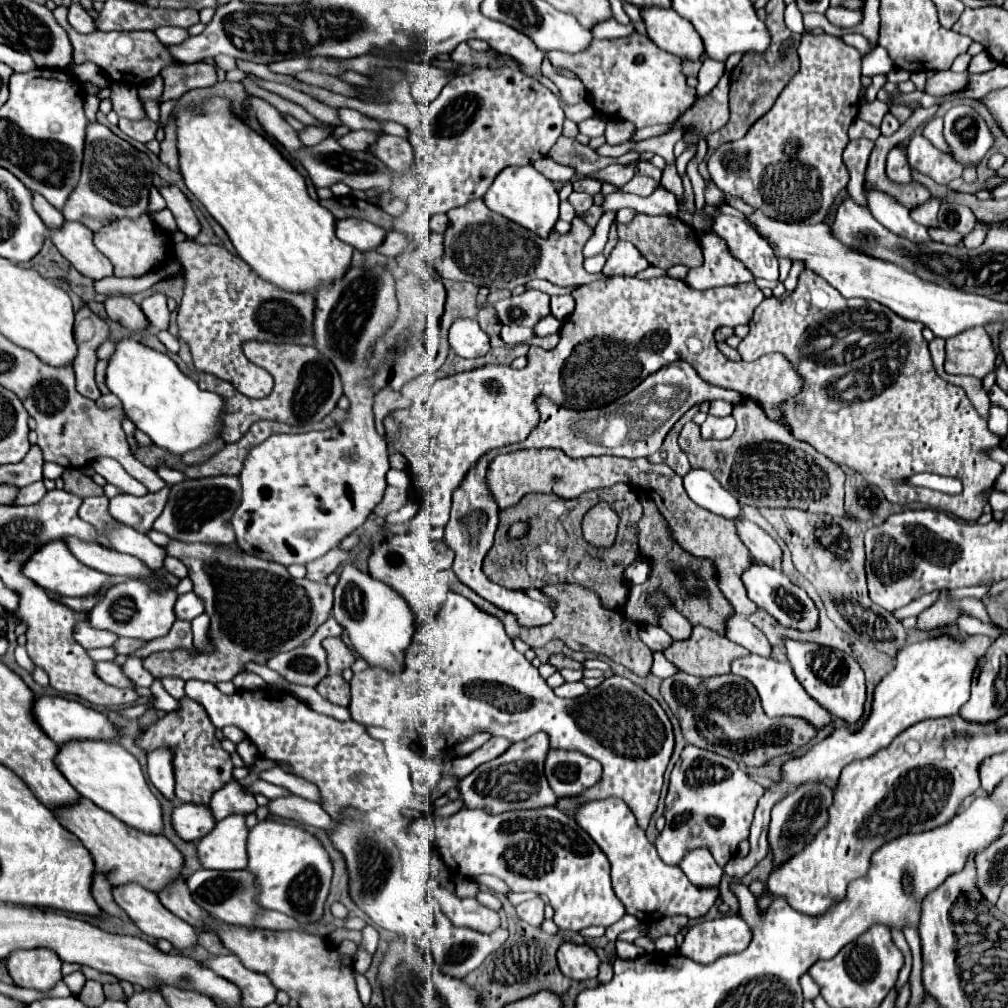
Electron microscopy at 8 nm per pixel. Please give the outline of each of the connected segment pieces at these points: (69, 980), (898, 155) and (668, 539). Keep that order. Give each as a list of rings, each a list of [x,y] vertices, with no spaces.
[[[74,972],[74,974],[70,974],[70,976],[64,976],[64,982],[68,984],[70,992],[72,992],[74,996],[78,996],[78,994],[82,992],[82,988],[84,988],[84,982],[86,982],[86,976],[84,976],[82,972]]]
[[[890,150],[888,162],[886,162],[886,174],[896,182],[896,184],[910,184],[912,182],[912,172],[906,162],[906,156],[900,150]]]
[[[640,496],[640,504],[644,508],[642,518],[638,520],[638,546],[640,546],[640,558],[644,558],[650,564],[648,580],[640,586],[632,586],[628,592],[628,600],[624,604],[624,616],[630,620],[636,620],[640,624],[656,624],[656,612],[646,606],[646,596],[654,590],[664,590],[666,596],[674,602],[674,606],[692,622],[692,626],[708,626],[720,634],[724,634],[724,622],[734,612],[732,606],[728,606],[728,600],[720,596],[720,588],[716,584],[714,568],[708,560],[700,560],[686,550],[682,550],[674,538],[670,536],[670,530],[660,516],[656,504],[652,504],[652,498]]]

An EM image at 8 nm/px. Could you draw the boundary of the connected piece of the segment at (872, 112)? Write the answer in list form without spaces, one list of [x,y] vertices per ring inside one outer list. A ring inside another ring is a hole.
[[[874,100],[874,102],[868,102],[868,104],[862,104],[859,108],[858,116],[874,126],[880,126],[884,114],[888,112],[888,106],[880,100]]]

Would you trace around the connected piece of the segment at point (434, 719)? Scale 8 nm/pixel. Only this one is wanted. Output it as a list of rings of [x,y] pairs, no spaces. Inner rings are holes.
[[[448,592],[440,610],[424,626],[416,628],[414,640],[404,656],[404,668],[400,672],[392,674],[384,668],[370,666],[364,672],[354,674],[354,678],[350,680],[352,702],[350,702],[350,686],[340,674],[326,676],[316,686],[316,690],[332,704],[338,706],[350,704],[348,710],[354,722],[382,728],[408,726],[408,730],[416,730],[416,734],[422,736],[422,744],[432,750],[454,748],[456,744],[462,744],[468,736],[474,736],[476,732],[488,732],[490,736],[504,736],[510,738],[512,742],[520,742],[536,732],[544,732],[550,738],[552,750],[576,750],[602,764],[602,776],[598,784],[594,784],[592,788],[584,790],[578,796],[558,800],[558,808],[564,814],[574,816],[580,804],[614,796],[622,798],[628,804],[640,828],[646,830],[660,798],[666,766],[674,752],[672,724],[662,706],[640,686],[616,674],[606,678],[600,686],[592,688],[582,698],[576,700],[558,698],[546,684],[546,680],[542,680],[536,672],[538,670],[524,658],[524,654],[520,654],[514,648],[512,640],[506,636],[504,626],[498,618],[482,612],[468,598]]]

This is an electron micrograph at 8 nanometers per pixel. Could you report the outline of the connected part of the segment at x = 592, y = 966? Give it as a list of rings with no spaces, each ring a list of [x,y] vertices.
[[[564,942],[558,950],[558,966],[560,972],[572,980],[590,980],[598,976],[600,958],[590,946]]]

